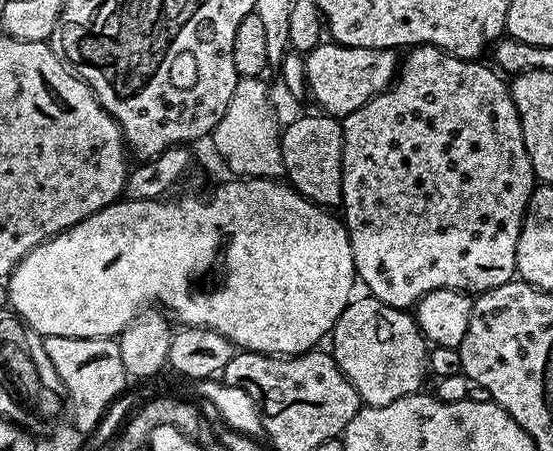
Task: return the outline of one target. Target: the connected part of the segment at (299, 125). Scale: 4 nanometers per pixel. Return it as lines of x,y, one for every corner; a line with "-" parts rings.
324,113
301,115
280,132
281,162
285,166
284,178
302,195
320,207
333,209
341,202
343,177
341,176
342,124
334,116

